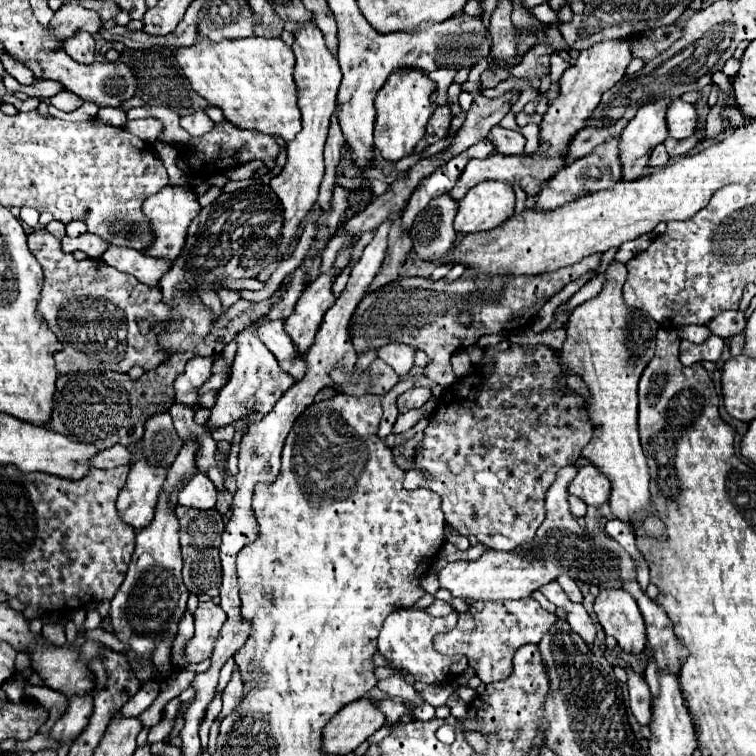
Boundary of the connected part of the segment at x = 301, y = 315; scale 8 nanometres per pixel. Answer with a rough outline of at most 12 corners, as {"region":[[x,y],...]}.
{"region":[[330,273],[302,291],[284,329],[298,355],[312,347],[334,303]]}

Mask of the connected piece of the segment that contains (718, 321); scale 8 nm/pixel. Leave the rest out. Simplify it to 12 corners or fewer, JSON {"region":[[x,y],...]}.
{"region":[[724,311],[710,321],[710,331],[730,339],[744,331],[742,311]]}

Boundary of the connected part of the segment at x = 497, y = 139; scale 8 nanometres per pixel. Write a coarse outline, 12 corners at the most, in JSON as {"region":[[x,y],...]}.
{"region":[[492,127],[488,139],[504,155],[520,155],[524,137],[518,131]]}

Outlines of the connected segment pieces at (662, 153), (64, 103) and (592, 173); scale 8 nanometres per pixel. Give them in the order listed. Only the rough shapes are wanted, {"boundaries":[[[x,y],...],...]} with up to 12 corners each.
{"boundaries":[[[660,143],[652,151],[648,165],[664,167],[670,157]],[[70,91],[50,99],[60,111],[74,111],[84,101]],[[620,135],[564,167],[536,205],[552,211],[622,181]]]}

